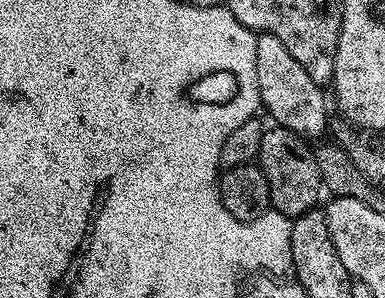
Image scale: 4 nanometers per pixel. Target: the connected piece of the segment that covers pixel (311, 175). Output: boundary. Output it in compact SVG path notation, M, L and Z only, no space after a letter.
M272 125L264 129L257 165L263 170L265 180L268 181L271 193L270 209L281 212L292 220L316 209L318 202L315 201L318 200L319 194L321 195L321 183L315 151L298 134L283 126Z

